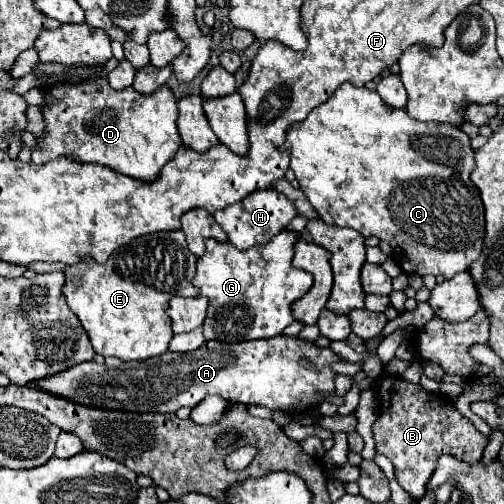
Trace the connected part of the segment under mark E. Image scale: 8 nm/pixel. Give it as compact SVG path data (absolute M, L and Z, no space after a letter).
M160 231L132 239L128 245L116 249L106 263L96 263L94 259L82 259L78 265L68 265L64 269L66 283L62 287L64 297L72 313L80 319L86 329L92 347L100 355L116 355L122 361L142 361L168 351L172 339L170 317L166 315L172 297L196 297L198 289L192 285L196 271L196 255L188 251L186 237L182 231Z

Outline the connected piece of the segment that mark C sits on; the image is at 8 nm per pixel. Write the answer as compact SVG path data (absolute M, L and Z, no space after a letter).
M344 83L334 91L334 95L326 103L322 103L314 111L310 111L310 115L304 121L292 123L288 127L282 149L290 151L290 169L294 171L294 175L300 183L300 189L308 197L310 205L314 207L314 211L318 211L318 217L328 225L352 227L362 237L378 237L380 241L390 243L390 247L394 251L394 261L400 265L400 269L404 273L408 273L408 275L414 273L420 277L442 275L442 277L450 279L456 273L468 271L468 267L480 257L482 241L484 241L484 233L486 233L484 231L484 205L482 205L478 187L470 179L470 173L474 169L474 151L470 147L470 137L466 133L462 133L460 129L444 125L444 123L420 123L416 119L410 119L410 115L404 109L386 107L376 91L368 91L366 87L358 89L352 83Z

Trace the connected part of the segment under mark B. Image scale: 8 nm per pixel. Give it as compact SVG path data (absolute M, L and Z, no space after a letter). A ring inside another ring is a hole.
M384 375L376 381L374 391L380 401L378 417L372 425L376 451L388 457L396 469L398 485L408 491L412 497L422 499L426 493L426 483L436 469L440 455L454 455L468 465L480 461L488 439L464 417L452 401L446 401L440 395L428 393L422 385L408 383L402 377ZM392 397L404 397L398 403Z

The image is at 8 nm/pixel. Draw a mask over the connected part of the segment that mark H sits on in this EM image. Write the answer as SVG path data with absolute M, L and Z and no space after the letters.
M274 189L254 191L250 197L214 213L214 219L226 231L230 243L234 243L242 251L250 249L254 245L268 243L274 235L278 235L282 229L286 229L286 225L294 217L296 217L296 207L288 201L288 197L284 197L282 193L278 193Z

